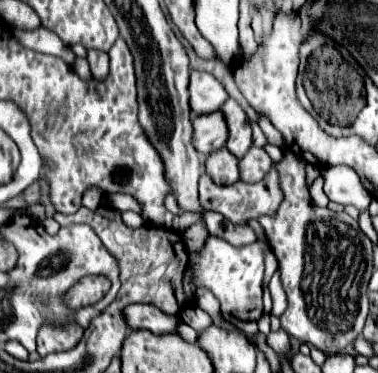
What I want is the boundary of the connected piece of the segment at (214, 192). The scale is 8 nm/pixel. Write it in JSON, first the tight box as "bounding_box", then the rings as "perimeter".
{"bounding_box":[200,167,280,225],"perimeter":[[[276,167],[258,183],[246,183],[246,181],[238,181],[232,185],[216,185],[208,173],[202,171],[200,175],[200,205],[208,211],[218,211],[224,217],[228,217],[232,223],[240,223],[246,225],[250,219],[258,219],[260,215],[274,215],[278,205],[280,205],[280,185],[278,185],[278,173]]]}

